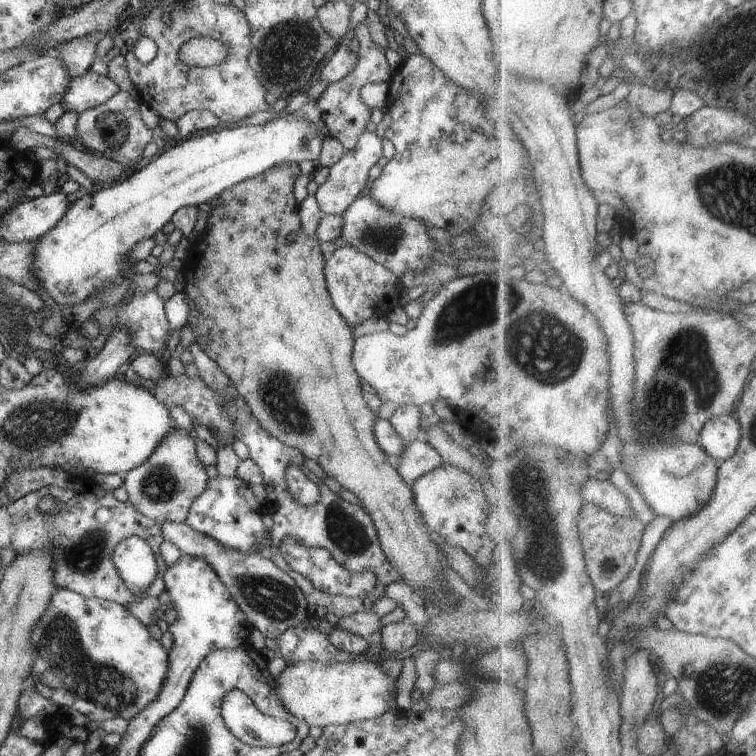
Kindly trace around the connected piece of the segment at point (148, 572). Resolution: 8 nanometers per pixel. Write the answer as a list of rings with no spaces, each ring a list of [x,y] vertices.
[[[136,535],[121,540],[115,546],[113,564],[126,586],[139,595],[150,586],[159,566],[152,547]]]

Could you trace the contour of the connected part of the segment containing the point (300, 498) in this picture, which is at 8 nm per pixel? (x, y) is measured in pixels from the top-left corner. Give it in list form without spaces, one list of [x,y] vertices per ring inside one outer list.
[[[297,464],[287,466],[285,480],[291,497],[299,505],[311,507],[320,502],[319,486]]]

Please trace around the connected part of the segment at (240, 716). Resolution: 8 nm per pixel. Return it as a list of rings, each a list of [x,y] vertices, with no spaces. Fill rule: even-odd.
[[[238,689],[224,695],[221,715],[228,730],[251,747],[279,747],[297,736],[290,721],[262,714],[252,699]]]

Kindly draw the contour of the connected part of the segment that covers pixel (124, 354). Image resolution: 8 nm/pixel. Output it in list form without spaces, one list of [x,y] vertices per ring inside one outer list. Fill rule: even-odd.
[[[114,329],[108,335],[98,356],[86,364],[80,380],[74,384],[85,389],[119,377],[122,372],[116,370],[122,364],[125,368],[127,360],[130,360],[130,356],[136,351],[130,340],[129,334],[125,333],[124,329]]]

